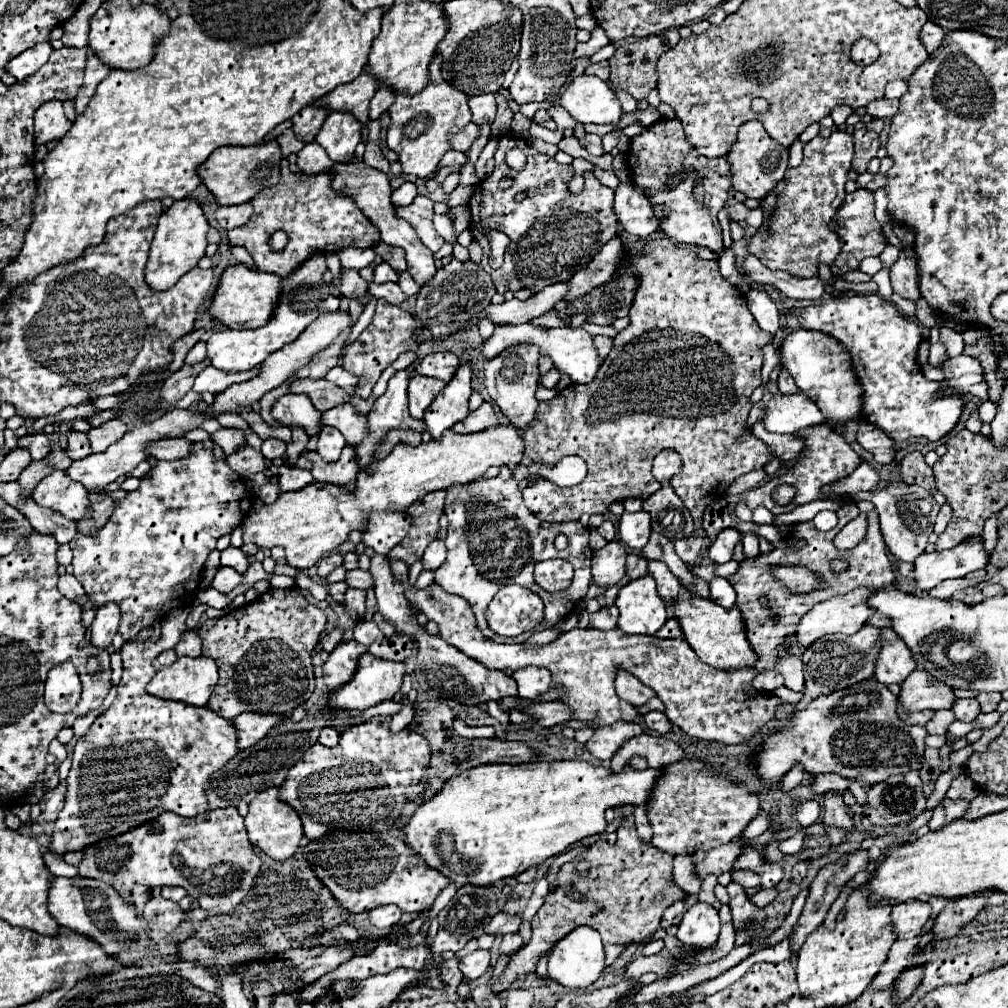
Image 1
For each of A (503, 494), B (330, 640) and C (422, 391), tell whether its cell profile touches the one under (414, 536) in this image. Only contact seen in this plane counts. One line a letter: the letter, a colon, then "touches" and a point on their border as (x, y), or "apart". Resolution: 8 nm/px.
A: touches (444, 501)
B: apart
C: apart

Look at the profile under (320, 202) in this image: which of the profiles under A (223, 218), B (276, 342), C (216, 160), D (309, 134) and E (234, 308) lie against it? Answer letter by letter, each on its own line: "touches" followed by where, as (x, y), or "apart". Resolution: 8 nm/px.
A: touches (247, 220)
B: touches (312, 256)
C: touches (270, 185)
D: apart
E: touches (271, 273)

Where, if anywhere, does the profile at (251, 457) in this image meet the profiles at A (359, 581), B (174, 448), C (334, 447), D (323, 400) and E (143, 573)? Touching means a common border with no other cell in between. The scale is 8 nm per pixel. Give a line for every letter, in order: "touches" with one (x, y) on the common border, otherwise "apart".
A: apart
B: apart
C: apart
D: apart
E: touches (233, 470)

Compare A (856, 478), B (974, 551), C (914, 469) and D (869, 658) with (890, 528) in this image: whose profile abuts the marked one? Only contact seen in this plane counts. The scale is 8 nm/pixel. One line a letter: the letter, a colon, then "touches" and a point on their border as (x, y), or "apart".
A: touches (862, 490)
B: touches (918, 555)
C: touches (917, 485)
D: apart

